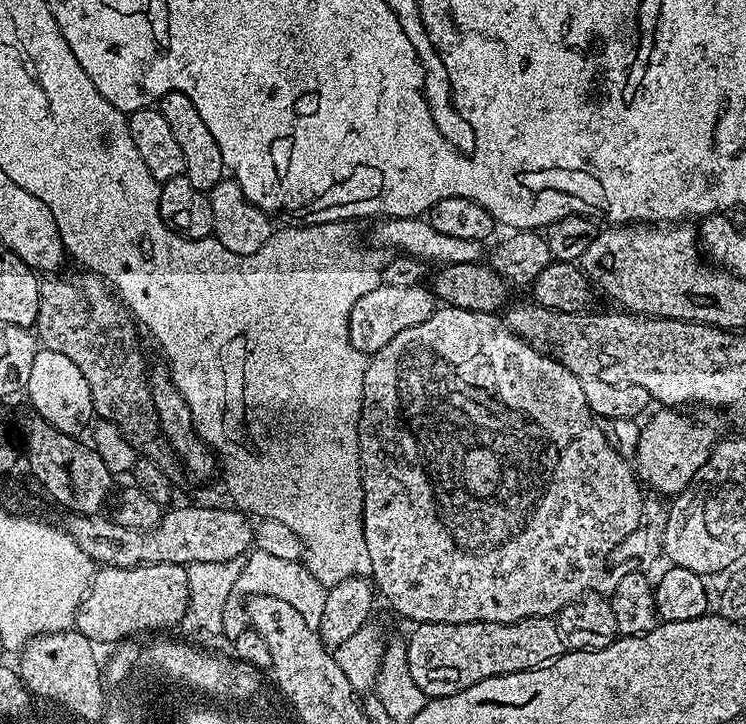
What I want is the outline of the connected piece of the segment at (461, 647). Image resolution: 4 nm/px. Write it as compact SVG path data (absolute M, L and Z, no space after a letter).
M535 616L509 624L491 624L477 620L469 624L416 624L413 629L406 637L406 662L410 666L410 678L414 678L414 686L418 686L418 690L422 690L428 698L458 694L466 690L466 686L474 686L474 682L482 682L491 676L542 668L563 656L566 651L562 634L555 619L550 616Z

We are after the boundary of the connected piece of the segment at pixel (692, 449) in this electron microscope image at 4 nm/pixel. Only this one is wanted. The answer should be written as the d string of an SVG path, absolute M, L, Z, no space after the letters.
M672 406L660 410L648 425L645 423L641 427L640 441L634 453L634 468L639 479L647 487L649 484L653 493L664 498L675 497L676 493L691 485L694 477L701 475L712 456L712 449L718 443L714 421L699 420L684 412L687 411L677 410Z

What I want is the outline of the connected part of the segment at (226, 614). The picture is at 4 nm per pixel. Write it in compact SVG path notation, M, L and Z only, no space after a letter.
M251 551L247 555L244 570L236 579L222 610L223 637L227 641L236 640L242 634L242 630L248 626L247 601L254 595L282 599L302 615L307 625L317 627L325 609L327 589L310 574L308 568L301 561L273 557L265 551Z

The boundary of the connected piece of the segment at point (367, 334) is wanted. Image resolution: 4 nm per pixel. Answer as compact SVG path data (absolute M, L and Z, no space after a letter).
M383 282L370 294L362 294L358 302L348 315L348 337L352 345L359 352L371 354L382 350L390 338L402 334L402 330L410 330L410 326L418 326L418 322L426 322L438 307L438 301L433 294L431 287L423 283L414 286L385 286Z

